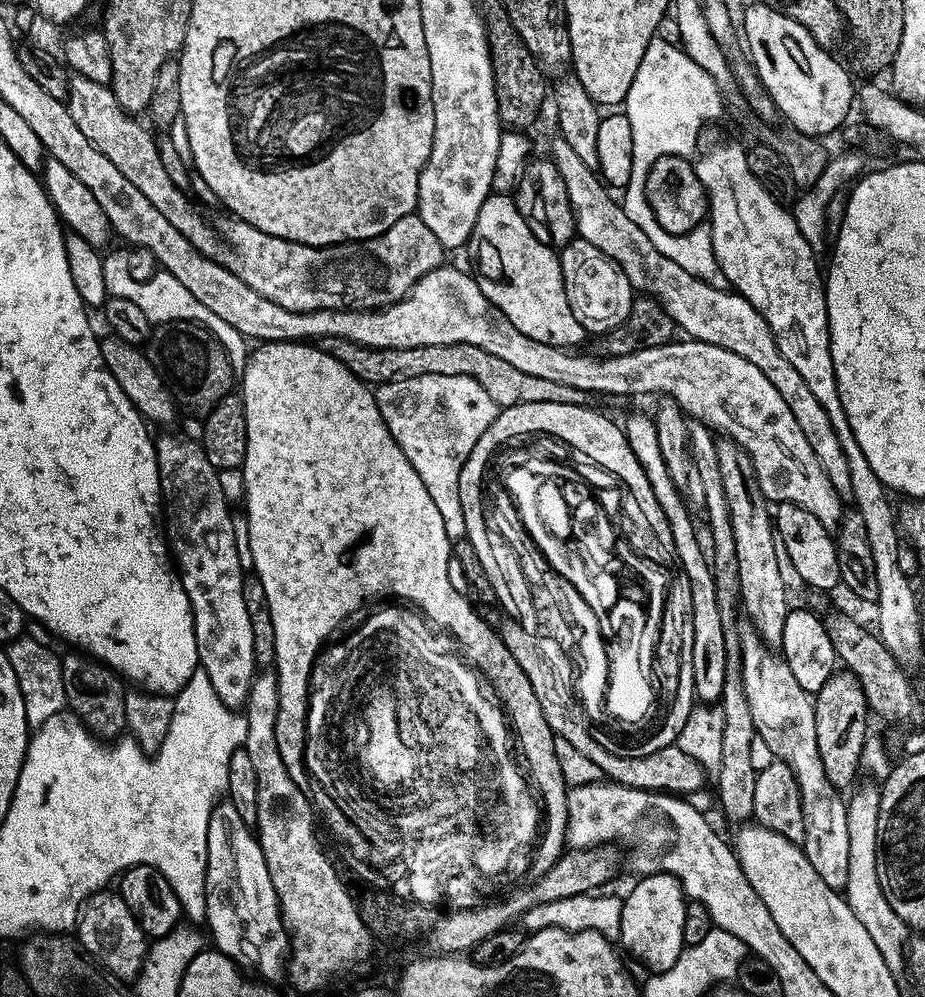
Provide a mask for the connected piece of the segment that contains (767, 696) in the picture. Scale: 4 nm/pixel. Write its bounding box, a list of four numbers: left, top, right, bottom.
[740,630,850,890]

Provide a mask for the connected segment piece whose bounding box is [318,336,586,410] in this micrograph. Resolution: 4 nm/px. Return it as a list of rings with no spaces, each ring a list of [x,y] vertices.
[[[323,336],[318,347],[330,358],[338,358],[350,374],[354,374],[364,384],[379,386],[390,382],[407,382],[409,378],[422,378],[422,374],[446,374],[447,376],[469,376],[494,398],[497,409],[518,406],[526,402],[558,402],[559,404],[584,404],[586,394],[574,390],[574,386],[562,386],[559,382],[550,382],[547,378],[538,378],[534,374],[525,374],[510,366],[510,362],[482,350],[482,346],[470,346],[466,342],[439,344],[438,346],[410,346],[409,348],[371,348],[350,342],[350,338],[332,338]]]

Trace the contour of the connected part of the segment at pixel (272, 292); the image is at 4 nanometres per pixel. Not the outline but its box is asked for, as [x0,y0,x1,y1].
[68,75,446,312]

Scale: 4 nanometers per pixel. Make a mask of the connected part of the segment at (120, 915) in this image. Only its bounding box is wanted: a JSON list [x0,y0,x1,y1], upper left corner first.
[78,890,150,981]

